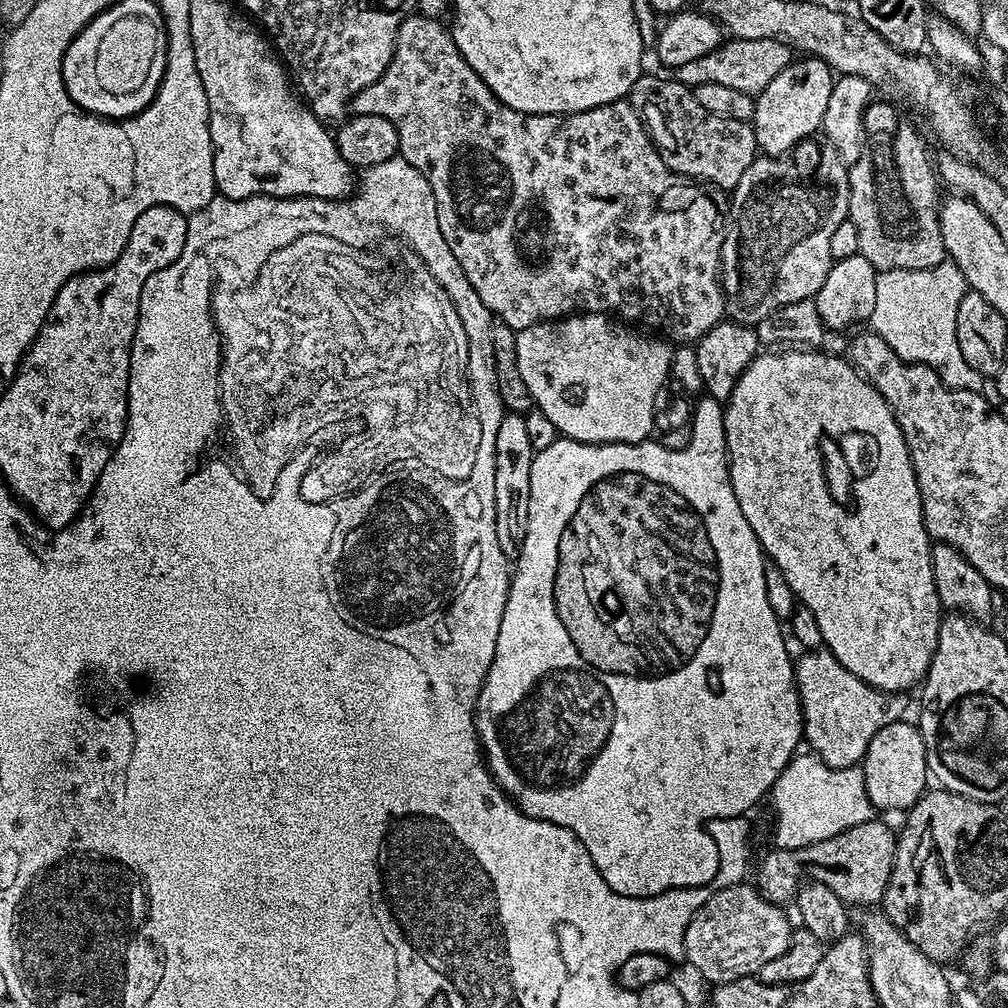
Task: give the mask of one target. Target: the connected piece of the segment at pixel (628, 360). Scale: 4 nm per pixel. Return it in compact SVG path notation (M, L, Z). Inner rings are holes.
M585 312L563 317L559 320L542 320L534 326L526 326L516 333L516 349L518 350L518 371L526 382L526 390L530 390L532 403L550 422L554 422L557 433L561 437L577 440L583 444L638 444L641 440L649 439L653 435L652 423L656 420L656 395L660 387L670 380L673 345L667 339L639 336L635 327L613 318L602 312Z

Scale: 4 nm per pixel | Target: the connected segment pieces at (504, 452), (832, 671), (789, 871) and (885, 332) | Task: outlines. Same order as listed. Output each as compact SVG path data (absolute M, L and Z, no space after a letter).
M505 414L502 426L498 426L498 438L494 438L494 514L496 515L494 531L498 533L498 546L502 546L502 554L506 554L509 562L515 561L522 550L522 542L526 542L526 530L530 518L530 466L533 455L523 415Z
M827 647L805 651L800 661L795 661L796 689L800 695L800 709L804 715L803 739L811 751L831 768L854 768L863 761L870 746L870 738L896 720L905 719L908 696L882 692L862 682Z
M873 818L858 826L850 826L850 830L842 830L842 834L834 834L834 838L826 838L817 844L802 846L801 848L776 848L765 854L764 861L757 868L755 865L754 876L756 872L756 880L754 879L754 887L770 904L784 906L787 905L787 900L788 903L795 901L796 889L800 887L802 882L817 880L826 886L830 886L830 890L834 890L834 894L838 894L838 898L843 900L845 905L879 905L883 901L886 886L890 882L897 839L898 836L895 831L891 832L879 818Z
M951 262L922 270L903 268L881 272L876 278L874 314L870 321L871 331L878 333L894 350L894 354L901 356L909 364L925 364L934 368L946 386L983 393L986 377L971 368L966 363L966 358L962 358L962 350L958 350L958 308L967 291L969 286L964 280L962 270L958 270L958 266Z

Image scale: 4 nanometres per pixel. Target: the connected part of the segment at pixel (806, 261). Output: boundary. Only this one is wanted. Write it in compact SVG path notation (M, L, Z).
M809 138L800 144L795 144L786 156L757 155L750 170L746 170L746 174L742 174L742 182L738 182L738 186L731 189L730 192L730 215L726 220L724 245L720 251L719 281L724 289L724 306L729 321L755 326L760 323L762 318L766 318L766 314L774 314L774 310L778 310L790 302L802 302L815 297L822 282L826 282L826 274L830 274L834 263L830 254L830 238L833 237L835 228L842 226L842 222L848 219L848 203L850 202L848 169L849 165L844 157L840 156L836 147L827 138Z

